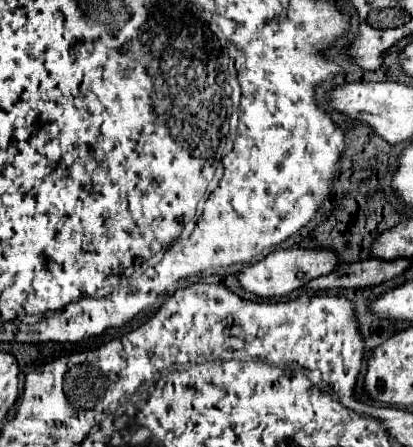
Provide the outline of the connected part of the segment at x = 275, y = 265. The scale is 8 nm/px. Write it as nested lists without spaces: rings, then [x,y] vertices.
[[[285,249],[269,253],[265,259],[261,259],[255,265],[247,265],[237,273],[239,285],[259,297],[281,297],[287,295],[299,287],[303,287],[307,281],[321,277],[323,273],[331,273],[337,267],[337,257],[333,251],[325,249]]]

